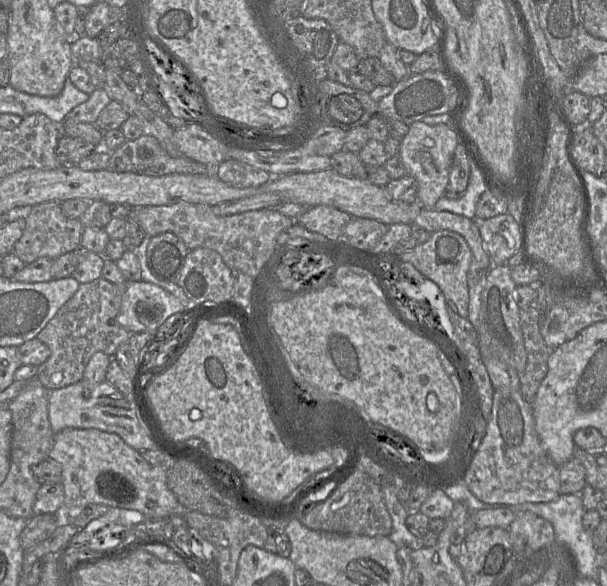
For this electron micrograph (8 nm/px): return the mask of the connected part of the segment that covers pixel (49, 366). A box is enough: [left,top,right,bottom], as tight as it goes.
[36,278,131,391]

